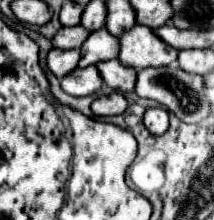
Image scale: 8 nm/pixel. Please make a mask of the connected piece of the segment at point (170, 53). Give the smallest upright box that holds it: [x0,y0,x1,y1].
[119,25,177,71]

